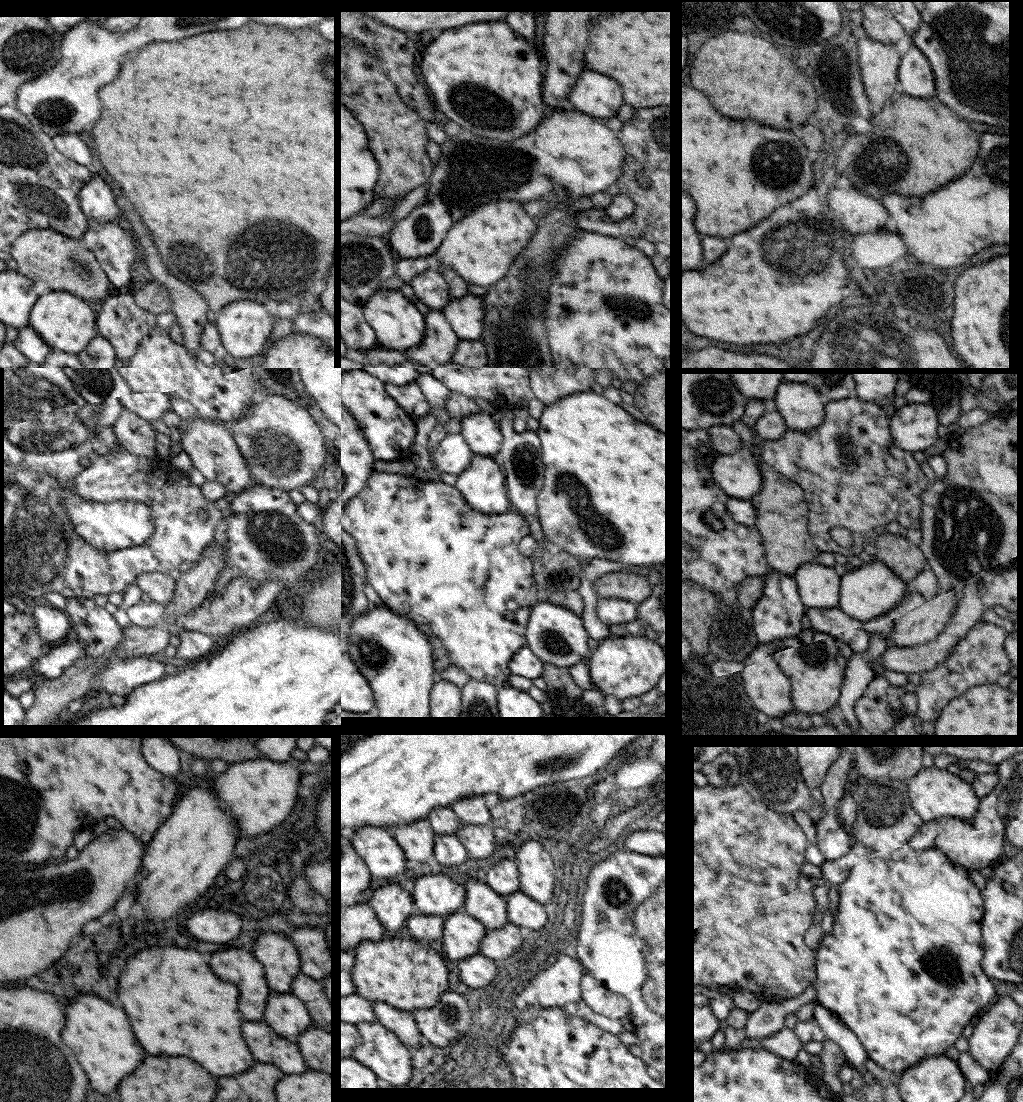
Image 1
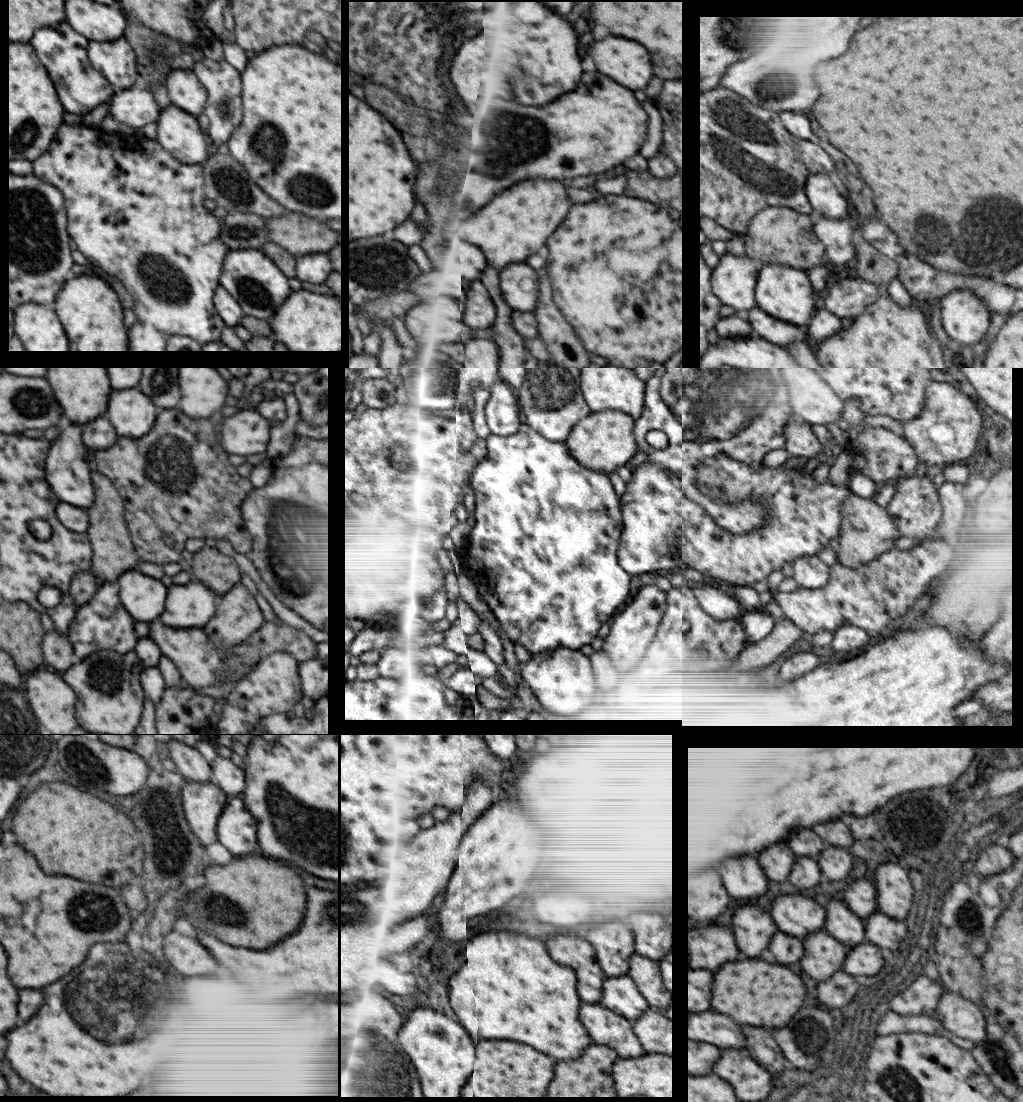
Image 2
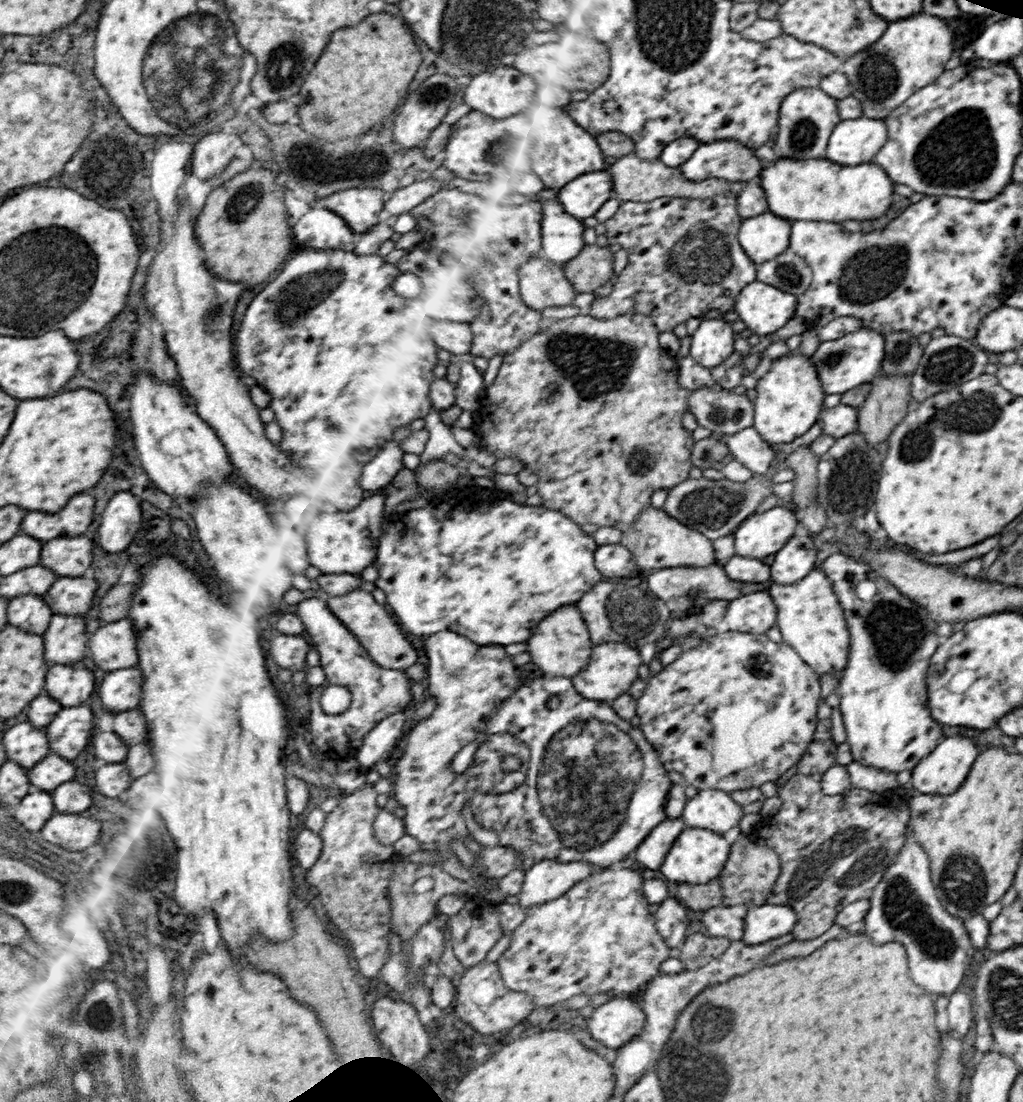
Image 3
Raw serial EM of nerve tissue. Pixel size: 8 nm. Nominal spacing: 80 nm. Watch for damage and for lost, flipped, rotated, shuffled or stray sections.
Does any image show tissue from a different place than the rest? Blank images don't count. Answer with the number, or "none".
none

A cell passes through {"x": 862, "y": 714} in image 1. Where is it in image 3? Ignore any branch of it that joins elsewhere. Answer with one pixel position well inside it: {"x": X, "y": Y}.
{"x": 446, "y": 220}

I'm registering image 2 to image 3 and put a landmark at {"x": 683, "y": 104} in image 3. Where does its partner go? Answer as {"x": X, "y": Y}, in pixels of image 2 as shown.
{"x": 28, "y": 525}

